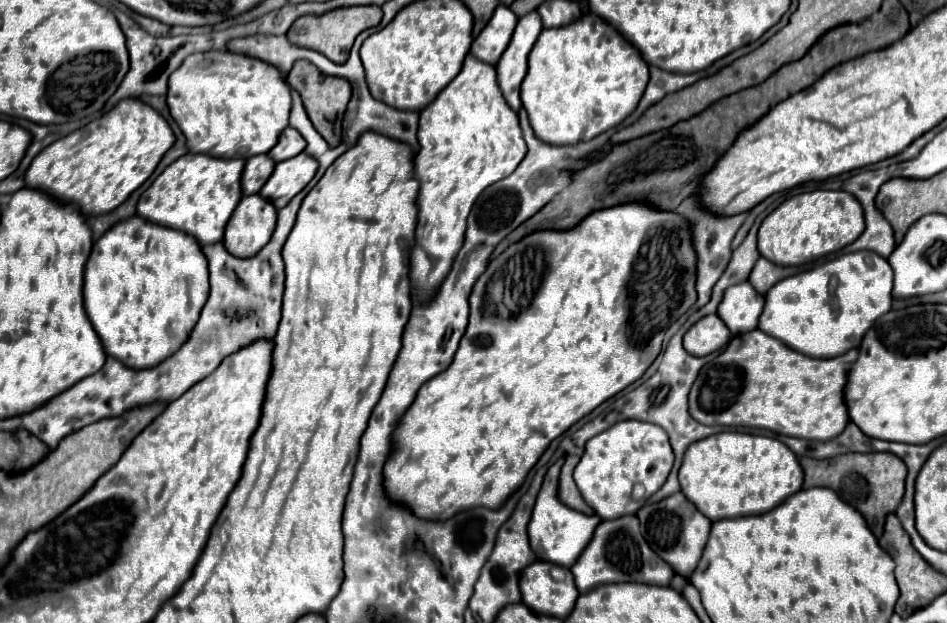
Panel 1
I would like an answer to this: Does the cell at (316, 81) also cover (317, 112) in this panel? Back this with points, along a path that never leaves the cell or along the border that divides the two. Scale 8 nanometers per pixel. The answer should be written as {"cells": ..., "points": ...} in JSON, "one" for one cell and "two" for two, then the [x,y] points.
{"cells":"one","points":[[314,97]]}

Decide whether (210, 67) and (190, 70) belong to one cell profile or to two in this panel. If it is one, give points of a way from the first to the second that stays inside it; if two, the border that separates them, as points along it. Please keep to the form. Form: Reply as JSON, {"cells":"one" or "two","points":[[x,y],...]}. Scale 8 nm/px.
{"cells":"one","points":[[200,71]]}

